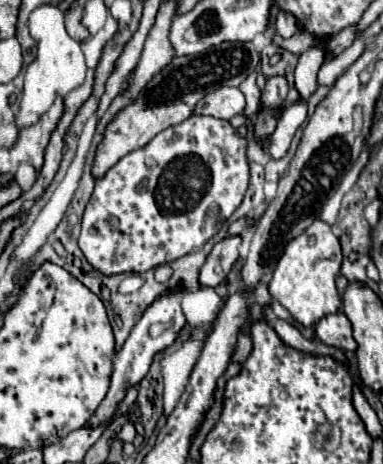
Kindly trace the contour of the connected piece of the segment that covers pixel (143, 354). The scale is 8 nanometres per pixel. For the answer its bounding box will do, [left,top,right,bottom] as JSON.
[87,292,185,426]

